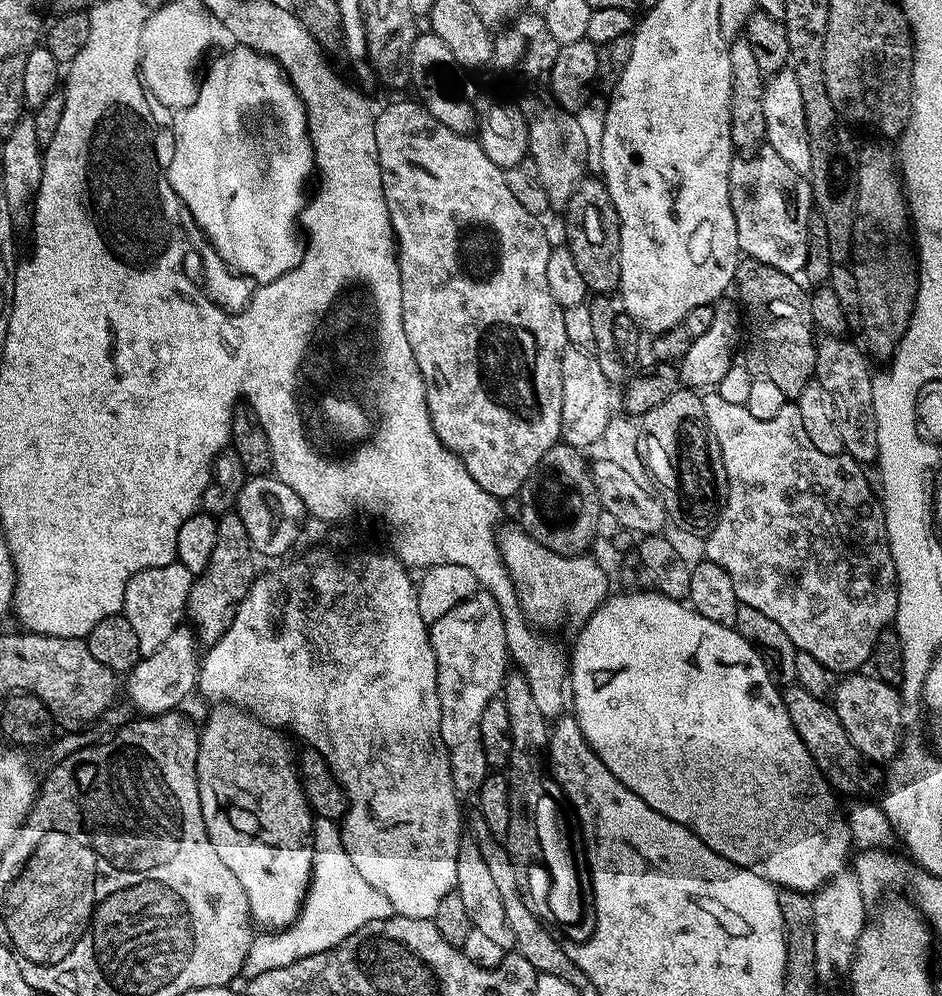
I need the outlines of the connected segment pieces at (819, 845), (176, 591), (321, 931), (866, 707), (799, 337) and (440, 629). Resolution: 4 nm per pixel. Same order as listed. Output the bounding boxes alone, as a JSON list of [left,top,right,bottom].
[[570,590,854,894],[122,562,193,657],[244,819,393,978],[834,674,902,761],[734,258,817,398],[428,590,510,794]]

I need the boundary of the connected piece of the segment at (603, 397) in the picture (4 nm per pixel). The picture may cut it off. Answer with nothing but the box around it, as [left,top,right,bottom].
[560,347,614,450]

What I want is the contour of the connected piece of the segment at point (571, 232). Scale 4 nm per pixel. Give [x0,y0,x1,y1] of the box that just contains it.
[564,177,621,294]

